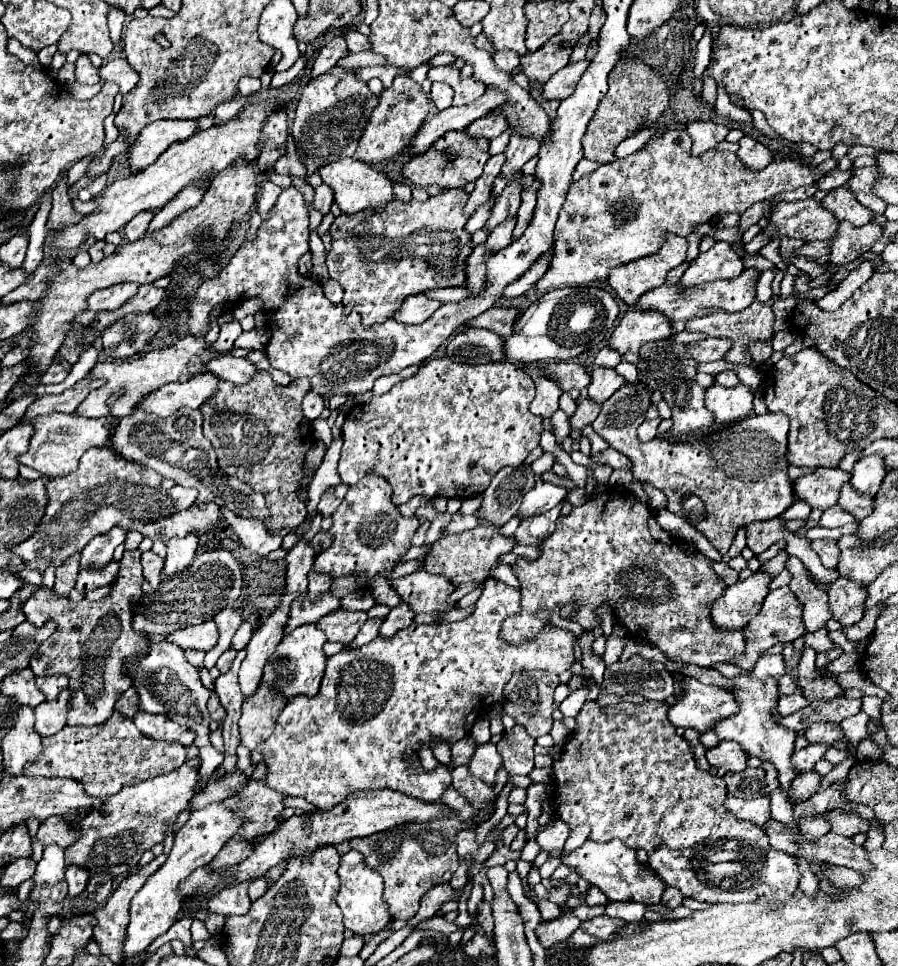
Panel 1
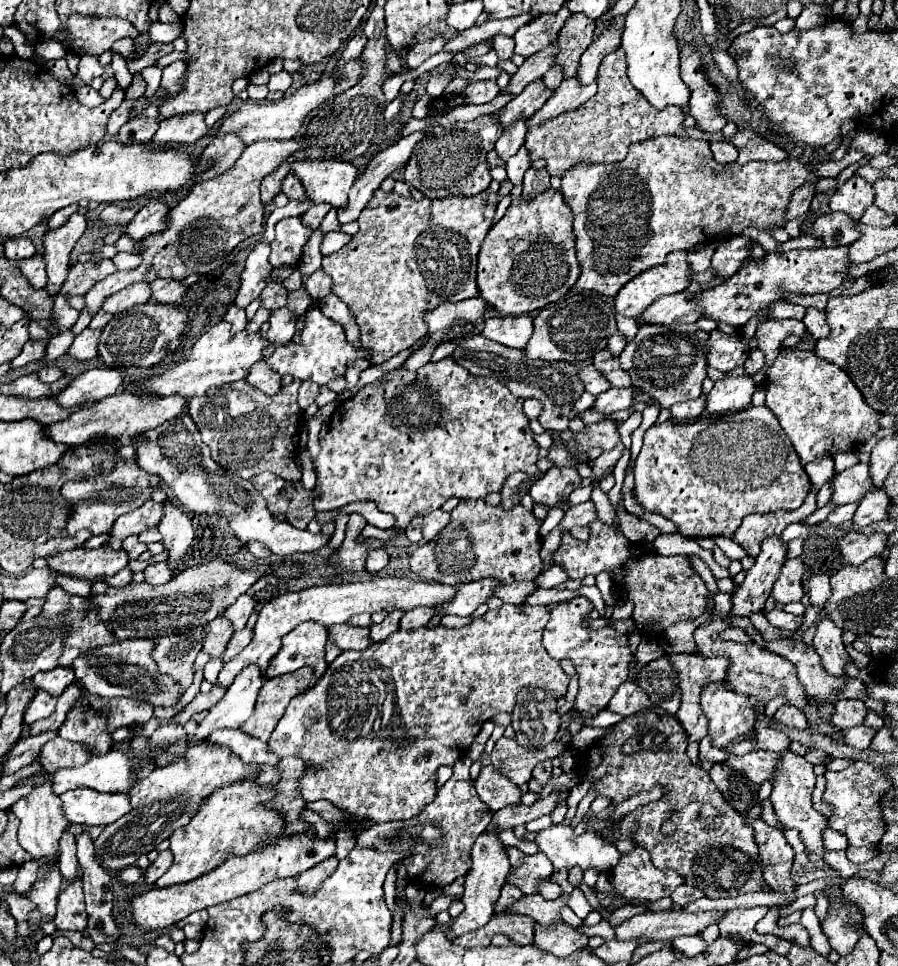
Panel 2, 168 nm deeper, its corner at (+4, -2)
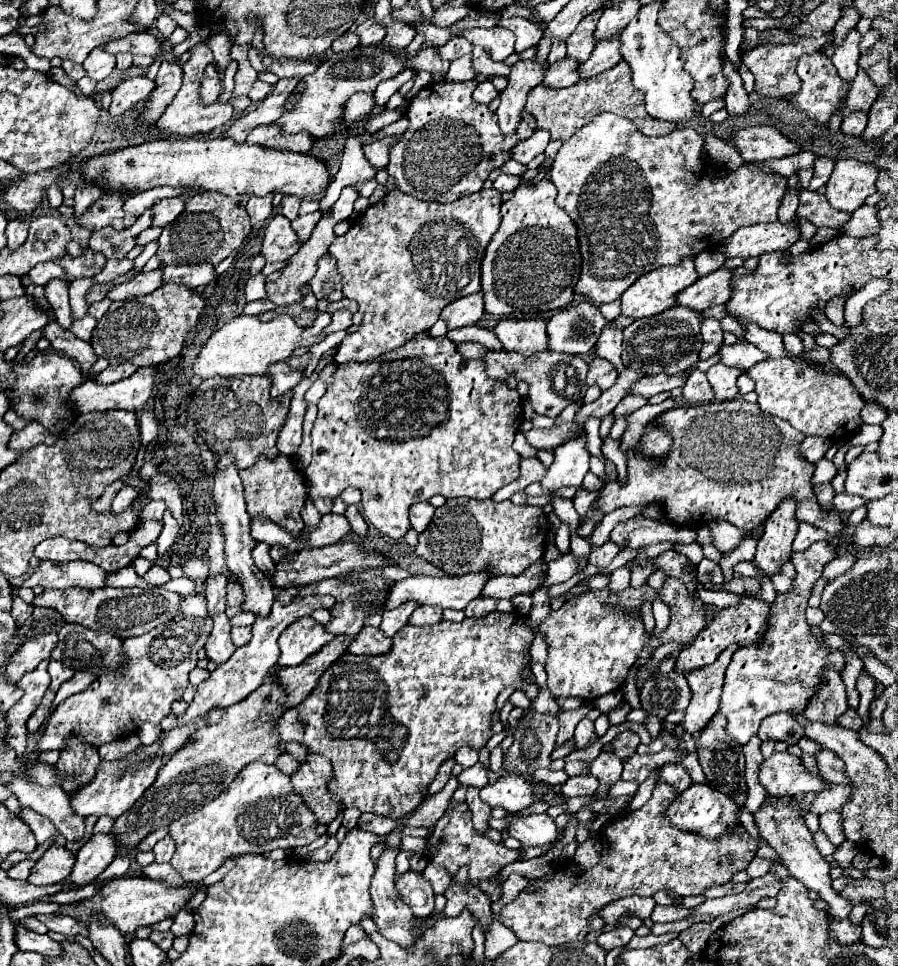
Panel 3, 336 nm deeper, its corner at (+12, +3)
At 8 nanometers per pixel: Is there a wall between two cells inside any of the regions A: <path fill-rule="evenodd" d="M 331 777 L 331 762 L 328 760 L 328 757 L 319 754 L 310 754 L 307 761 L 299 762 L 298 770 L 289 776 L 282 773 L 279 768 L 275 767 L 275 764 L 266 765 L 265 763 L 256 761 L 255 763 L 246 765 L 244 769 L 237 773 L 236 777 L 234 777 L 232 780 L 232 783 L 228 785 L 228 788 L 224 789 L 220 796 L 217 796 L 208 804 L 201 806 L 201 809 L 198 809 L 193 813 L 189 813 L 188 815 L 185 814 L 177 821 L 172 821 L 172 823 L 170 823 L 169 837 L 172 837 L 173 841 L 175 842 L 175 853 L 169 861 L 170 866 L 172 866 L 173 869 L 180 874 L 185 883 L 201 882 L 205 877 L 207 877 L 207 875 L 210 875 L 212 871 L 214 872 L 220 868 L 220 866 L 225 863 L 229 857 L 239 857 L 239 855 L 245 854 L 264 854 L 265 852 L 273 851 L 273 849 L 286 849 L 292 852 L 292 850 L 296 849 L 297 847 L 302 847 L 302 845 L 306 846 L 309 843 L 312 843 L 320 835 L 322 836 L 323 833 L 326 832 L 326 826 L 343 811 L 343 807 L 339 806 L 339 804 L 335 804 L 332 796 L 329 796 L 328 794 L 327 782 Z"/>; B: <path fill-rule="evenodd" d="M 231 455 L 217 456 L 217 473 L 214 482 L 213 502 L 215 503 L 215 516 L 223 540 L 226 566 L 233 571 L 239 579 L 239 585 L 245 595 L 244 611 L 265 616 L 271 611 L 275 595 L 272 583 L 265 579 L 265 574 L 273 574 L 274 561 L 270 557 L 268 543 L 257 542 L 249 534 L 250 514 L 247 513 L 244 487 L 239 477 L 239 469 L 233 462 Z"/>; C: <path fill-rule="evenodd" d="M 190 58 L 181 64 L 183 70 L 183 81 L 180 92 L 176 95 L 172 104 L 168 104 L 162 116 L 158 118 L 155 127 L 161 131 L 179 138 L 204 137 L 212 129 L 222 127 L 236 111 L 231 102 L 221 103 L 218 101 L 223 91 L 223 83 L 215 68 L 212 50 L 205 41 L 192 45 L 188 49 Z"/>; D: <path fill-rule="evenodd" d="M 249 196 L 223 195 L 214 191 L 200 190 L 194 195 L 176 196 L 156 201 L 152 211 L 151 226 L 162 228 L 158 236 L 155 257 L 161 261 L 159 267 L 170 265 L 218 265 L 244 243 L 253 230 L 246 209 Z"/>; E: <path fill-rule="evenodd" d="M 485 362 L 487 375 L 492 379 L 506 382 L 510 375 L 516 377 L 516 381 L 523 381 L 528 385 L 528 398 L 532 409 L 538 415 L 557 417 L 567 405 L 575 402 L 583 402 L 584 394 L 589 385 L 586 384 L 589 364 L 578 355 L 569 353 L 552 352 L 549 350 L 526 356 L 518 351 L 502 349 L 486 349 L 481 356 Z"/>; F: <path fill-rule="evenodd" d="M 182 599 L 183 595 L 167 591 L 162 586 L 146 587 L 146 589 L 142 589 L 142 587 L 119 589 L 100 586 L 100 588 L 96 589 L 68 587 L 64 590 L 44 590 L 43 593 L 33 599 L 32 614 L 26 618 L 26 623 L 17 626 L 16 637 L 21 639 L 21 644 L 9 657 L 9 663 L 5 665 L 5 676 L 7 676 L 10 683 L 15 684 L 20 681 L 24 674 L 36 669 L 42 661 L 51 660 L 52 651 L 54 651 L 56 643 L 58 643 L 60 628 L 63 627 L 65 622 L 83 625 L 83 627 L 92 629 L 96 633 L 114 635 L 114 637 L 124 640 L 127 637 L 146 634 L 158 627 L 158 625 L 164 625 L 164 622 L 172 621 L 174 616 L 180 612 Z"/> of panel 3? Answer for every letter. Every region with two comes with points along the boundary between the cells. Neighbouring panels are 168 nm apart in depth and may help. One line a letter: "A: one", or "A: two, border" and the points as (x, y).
A: two, border (289, 776), (288, 779), (292, 790), (303, 801), (305, 807), (325, 826)
B: two, border (257, 542), (251, 551), (251, 557), (253, 562), (265, 573)
C: two, border (213, 63), (204, 69), (200, 77), (198, 98), (204, 104), (217, 100)
D: two, border (183, 196), (184, 207), (177, 216), (162, 228)
E: one
F: two, border (33, 606), (50, 606), (65, 621)

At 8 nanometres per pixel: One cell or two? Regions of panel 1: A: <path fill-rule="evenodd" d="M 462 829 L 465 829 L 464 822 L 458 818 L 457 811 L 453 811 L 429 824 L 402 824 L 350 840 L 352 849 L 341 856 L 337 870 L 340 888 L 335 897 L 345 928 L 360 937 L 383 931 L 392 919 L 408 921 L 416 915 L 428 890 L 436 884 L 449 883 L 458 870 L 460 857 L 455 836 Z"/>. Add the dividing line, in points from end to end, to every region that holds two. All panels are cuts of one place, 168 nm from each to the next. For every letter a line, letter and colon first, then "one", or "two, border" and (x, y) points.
A: two, border (352, 849), (359, 851), (363, 855), (363, 862), (382, 877), (382, 898), (391, 919)

